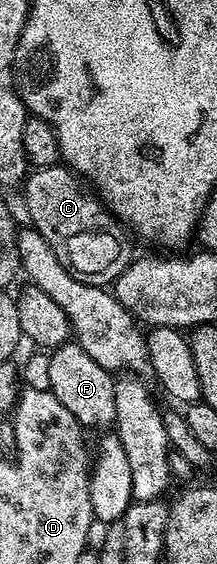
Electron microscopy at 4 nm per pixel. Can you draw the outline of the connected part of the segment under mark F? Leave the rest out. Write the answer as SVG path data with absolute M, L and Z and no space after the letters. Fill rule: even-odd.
M71 340L63 346L57 346L50 354L49 368L52 379L49 390L56 396L56 400L60 400L60 404L64 404L64 408L68 408L68 412L72 412L72 416L76 416L83 427L109 427L113 423L116 416L115 375L100 368L100 364L96 364L96 360L92 360L92 356L88 356L88 352L84 352L77 341Z

